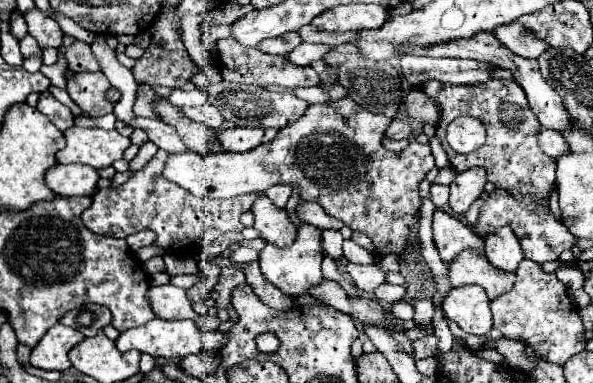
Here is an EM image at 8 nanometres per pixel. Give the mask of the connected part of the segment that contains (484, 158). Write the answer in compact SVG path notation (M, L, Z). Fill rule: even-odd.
M432 79L430 83L424 83L422 89L442 109L442 119L438 121L436 127L436 135L440 137L440 141L446 141L444 135L448 123L460 115L480 119L488 131L486 145L480 147L476 153L470 155L458 155L454 151L450 153L450 165L456 171L466 171L470 167L484 167L488 181L492 181L498 189L504 189L510 195L514 195L514 199L522 201L524 195L532 195L534 201L526 205L530 207L530 211L550 207L550 197L556 191L556 161L546 157L538 147L540 123L536 125L538 119L534 117L534 111L530 111L530 105L526 103L526 93L522 91L522 87L518 87L518 83L488 79L486 83L460 87Z

